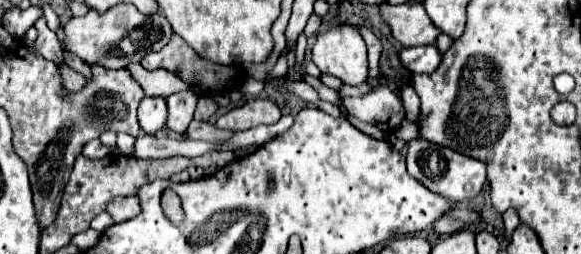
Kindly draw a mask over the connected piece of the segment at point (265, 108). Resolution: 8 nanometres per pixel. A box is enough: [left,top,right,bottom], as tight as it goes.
[216,98,282,132]

